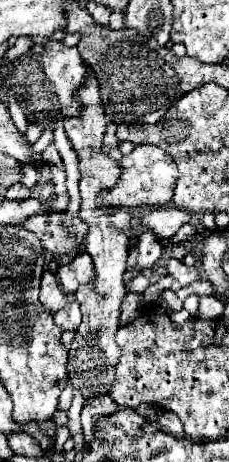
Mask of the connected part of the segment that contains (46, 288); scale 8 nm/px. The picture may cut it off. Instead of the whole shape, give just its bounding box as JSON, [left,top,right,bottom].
[40,271,68,311]

